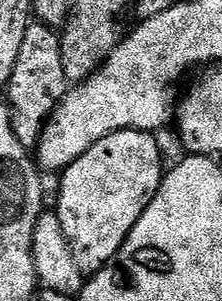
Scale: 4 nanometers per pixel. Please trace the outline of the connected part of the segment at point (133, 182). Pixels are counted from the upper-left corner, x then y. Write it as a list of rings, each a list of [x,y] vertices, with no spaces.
[[[122,130],[102,138],[82,158],[65,168],[60,180],[54,211],[66,230],[74,262],[85,274],[107,268],[120,253],[130,230],[156,197],[166,164],[160,161],[160,144],[151,132]]]

